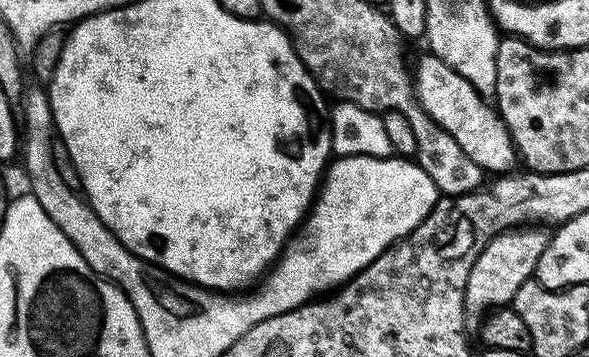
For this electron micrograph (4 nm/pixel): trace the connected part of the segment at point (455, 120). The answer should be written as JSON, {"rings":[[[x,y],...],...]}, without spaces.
{"rings":[[[425,53],[419,59],[416,69],[414,67],[414,86],[418,103],[434,123],[441,125],[462,144],[471,164],[495,173],[506,173],[513,168],[511,165],[514,159],[516,161],[516,149],[506,123],[464,76],[434,54]]]}

